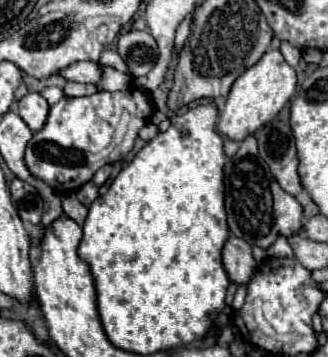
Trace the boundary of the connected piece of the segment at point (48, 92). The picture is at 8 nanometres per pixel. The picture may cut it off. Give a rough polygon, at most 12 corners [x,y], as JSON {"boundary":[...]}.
{"boundary":[[57,86],[43,88],[39,94],[49,106],[63,98]]}

